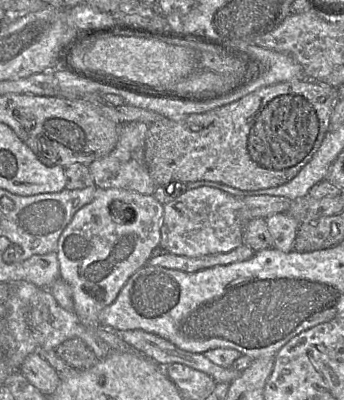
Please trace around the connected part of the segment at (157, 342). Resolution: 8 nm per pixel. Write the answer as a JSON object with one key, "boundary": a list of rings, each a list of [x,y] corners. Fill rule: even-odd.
{"boundary":[[[143,330],[115,332],[134,351],[143,354],[162,367],[167,367],[172,363],[184,364],[209,375],[216,383],[228,384],[232,383],[241,373],[232,367],[218,366],[201,353],[182,350],[169,341]]]}

